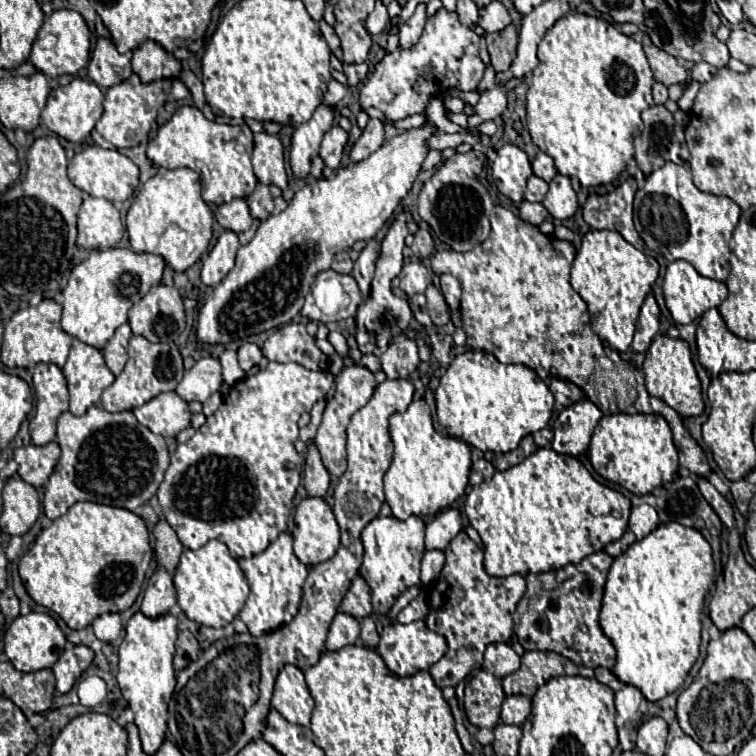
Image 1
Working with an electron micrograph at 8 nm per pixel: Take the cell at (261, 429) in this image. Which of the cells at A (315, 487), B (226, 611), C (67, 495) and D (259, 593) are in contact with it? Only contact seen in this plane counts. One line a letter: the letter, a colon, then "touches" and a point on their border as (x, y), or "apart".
A: touches (303, 467)
B: touches (210, 540)
C: touches (164, 474)
D: touches (269, 543)

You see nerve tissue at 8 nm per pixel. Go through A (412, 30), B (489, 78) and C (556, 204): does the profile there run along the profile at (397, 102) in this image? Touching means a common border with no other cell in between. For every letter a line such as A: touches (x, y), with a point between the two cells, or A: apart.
A: touches (418, 40)
B: touches (481, 78)
C: apart

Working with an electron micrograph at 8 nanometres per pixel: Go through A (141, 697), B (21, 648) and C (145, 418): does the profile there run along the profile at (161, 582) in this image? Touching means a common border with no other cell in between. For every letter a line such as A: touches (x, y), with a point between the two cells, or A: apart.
A: touches (153, 616)
B: apart
C: apart

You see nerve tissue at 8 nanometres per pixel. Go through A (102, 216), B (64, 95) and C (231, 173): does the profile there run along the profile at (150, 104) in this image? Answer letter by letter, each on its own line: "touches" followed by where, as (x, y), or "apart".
A: apart
B: touches (102, 110)
C: touches (154, 136)

